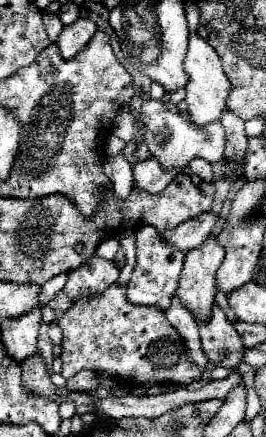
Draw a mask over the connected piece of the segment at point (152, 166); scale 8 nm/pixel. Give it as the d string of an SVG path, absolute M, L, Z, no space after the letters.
M150 156L148 160L134 166L134 170L132 170L134 184L132 186L140 188L148 194L160 194L176 174L178 174L176 170L170 170L170 172L162 170L158 166L158 160L154 156Z

